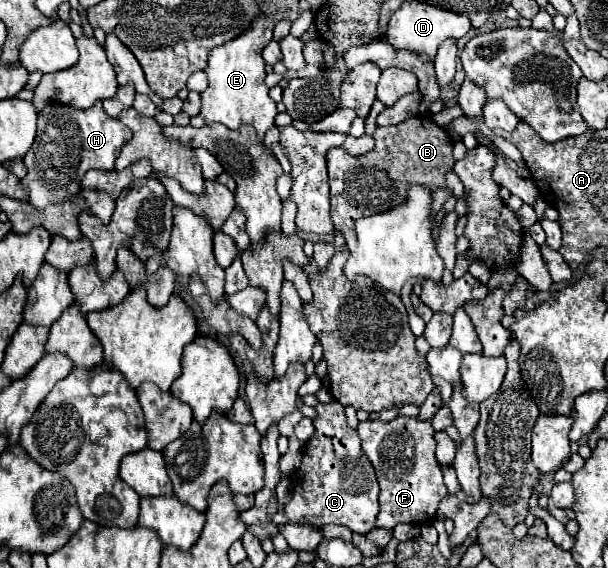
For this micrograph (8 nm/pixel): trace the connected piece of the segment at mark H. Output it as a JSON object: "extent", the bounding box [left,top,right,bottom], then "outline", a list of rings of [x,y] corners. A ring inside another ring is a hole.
{"extent":[21,84,133,208],"outline":[[[125,84],[119,86],[113,98],[103,100],[103,106],[99,102],[89,110],[77,110],[59,102],[45,104],[37,118],[37,138],[23,158],[29,172],[21,184],[29,190],[29,202],[35,208],[45,208],[51,202],[61,202],[69,196],[75,196],[81,190],[83,174],[91,168],[113,170],[121,146],[127,142],[127,138],[131,138],[131,130],[107,114],[119,114],[123,108],[129,108],[133,104],[133,96],[133,84]]]}

